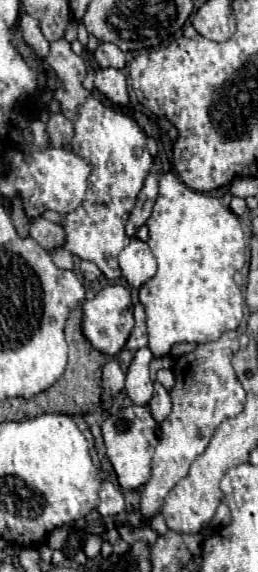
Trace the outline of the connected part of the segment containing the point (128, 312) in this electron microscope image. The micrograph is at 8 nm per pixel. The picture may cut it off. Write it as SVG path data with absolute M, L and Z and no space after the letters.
M121 284L105 286L93 300L87 300L83 304L83 334L93 344L95 350L115 356L123 350L129 334L133 330L133 304L131 304L131 292L129 288Z

